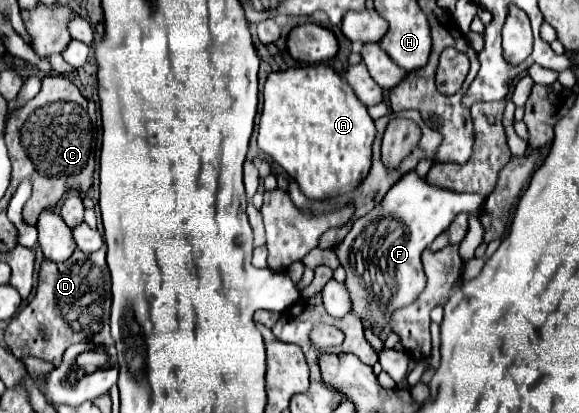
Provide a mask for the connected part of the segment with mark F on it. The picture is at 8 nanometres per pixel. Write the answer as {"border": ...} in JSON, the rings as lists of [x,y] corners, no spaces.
{"border":[[[414,171],[404,175],[404,179],[400,179],[390,191],[388,195],[382,199],[380,205],[376,205],[368,215],[360,217],[354,221],[350,233],[344,237],[344,241],[340,245],[336,245],[336,255],[340,265],[346,269],[346,289],[352,301],[352,313],[356,315],[356,303],[364,303],[364,307],[368,307],[368,303],[372,303],[372,315],[368,315],[368,319],[372,319],[372,333],[380,335],[386,327],[388,327],[388,313],[394,307],[404,307],[416,301],[416,297],[424,291],[426,287],[426,275],[422,269],[422,261],[420,255],[426,247],[430,247],[430,243],[450,227],[450,223],[454,221],[454,217],[458,213],[474,213],[478,209],[482,209],[484,203],[484,195],[474,195],[474,193],[454,193],[454,191],[444,191],[444,189],[436,189],[432,185],[428,185],[424,179],[420,179]]]}

